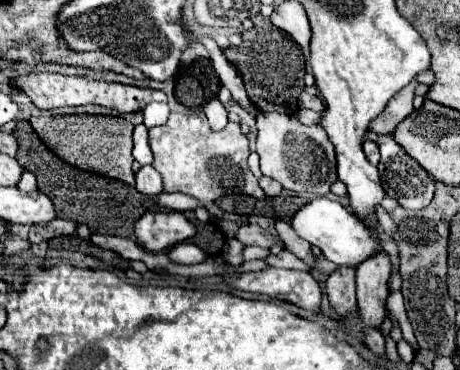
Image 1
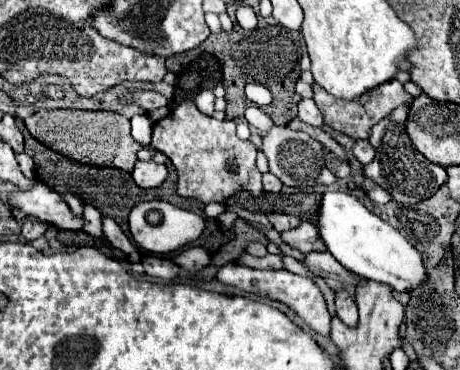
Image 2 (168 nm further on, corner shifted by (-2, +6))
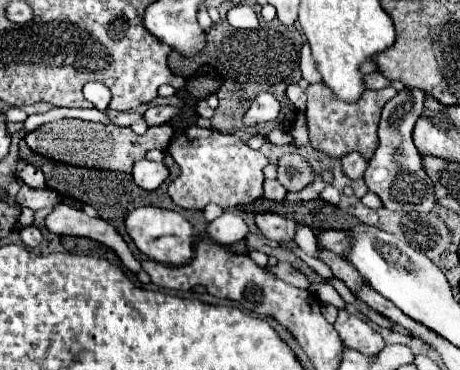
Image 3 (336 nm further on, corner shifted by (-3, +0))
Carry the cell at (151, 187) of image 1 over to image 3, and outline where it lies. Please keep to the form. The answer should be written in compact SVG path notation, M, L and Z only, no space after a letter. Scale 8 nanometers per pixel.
M140 160L140 162L136 162L132 176L134 176L136 186L140 186L144 190L156 190L168 178L168 170L164 164Z

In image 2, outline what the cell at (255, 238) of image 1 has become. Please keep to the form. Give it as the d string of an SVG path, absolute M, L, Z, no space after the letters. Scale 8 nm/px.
M301 222L299 228L285 231L281 236L283 236L283 242L293 246L303 254L326 250L323 240L319 237L316 224L311 224L311 222Z

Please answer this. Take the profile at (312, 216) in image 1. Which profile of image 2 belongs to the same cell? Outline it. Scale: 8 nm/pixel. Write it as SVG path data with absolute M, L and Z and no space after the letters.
M327 190L323 194L317 226L327 250L335 256L335 260L361 278L383 282L393 292L413 292L427 284L421 252L411 246L399 230L381 220L377 214L369 212L355 196L341 190Z

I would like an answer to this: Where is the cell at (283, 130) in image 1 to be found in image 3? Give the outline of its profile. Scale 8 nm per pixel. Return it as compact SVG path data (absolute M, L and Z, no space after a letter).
M286 152L278 158L278 182L288 190L288 192L300 192L302 188L310 186L314 178L318 176L312 164L302 158L300 154Z

